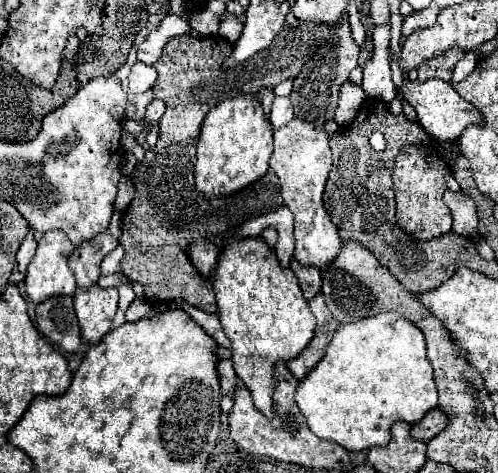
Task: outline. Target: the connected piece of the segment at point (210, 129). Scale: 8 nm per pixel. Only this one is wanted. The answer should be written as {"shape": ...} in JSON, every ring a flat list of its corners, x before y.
{"shape":[[236,96,220,102,206,116,198,140,198,160,194,166,196,190,204,198,230,196,244,190,268,172,272,152,272,126,266,122,262,104,252,96]]}

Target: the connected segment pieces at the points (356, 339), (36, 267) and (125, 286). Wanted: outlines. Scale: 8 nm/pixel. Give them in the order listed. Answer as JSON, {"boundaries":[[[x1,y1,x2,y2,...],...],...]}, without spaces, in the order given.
{"boundaries":[[[382,312,360,322,340,324,332,344,328,344,326,356,304,380,300,380,296,388,296,404,304,414,308,428,322,440,332,440,350,452,370,446,386,446,390,442,390,426,394,422,404,420,418,424,430,408,438,406,422,330,396,312]],[[50,230,42,236,42,240,38,242,36,254,32,258,32,262,28,264,28,274,26,274,26,294,40,304,42,300,54,296,54,294,72,294,76,290,76,278,74,272,68,268,68,258,70,254,76,250,76,246,72,246,72,242,68,240,68,236,64,232,58,230]],[[128,278,122,280,122,284,118,286,118,292,120,292,120,310,126,312,126,308,130,306,130,302,136,298,134,296,134,290,132,290,132,284,130,284]]]}

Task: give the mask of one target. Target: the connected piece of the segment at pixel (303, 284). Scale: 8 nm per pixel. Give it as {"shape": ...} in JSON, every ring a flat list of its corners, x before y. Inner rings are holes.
{"shape":[[296,260,290,262,290,270,296,274,298,282,300,282,300,288,304,292,304,298,306,300,312,300,318,292,320,292,320,286,322,286,322,278,320,278,320,272,316,268,304,268,302,264,298,264]]}

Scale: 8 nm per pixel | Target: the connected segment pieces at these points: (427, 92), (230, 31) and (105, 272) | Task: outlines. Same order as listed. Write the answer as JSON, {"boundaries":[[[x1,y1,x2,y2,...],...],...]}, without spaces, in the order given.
{"boundaries":[[[404,78,404,82,398,88,398,94,402,96,404,102,408,102,408,104,414,106,414,110,418,112,418,118,420,118,420,124,424,126,424,130,428,130,428,134,436,136,438,140,442,140,446,144,450,140,456,140,466,126,482,122,480,112,470,102,462,100,458,96,458,92,448,82,442,82,442,80,420,82,420,80]],[[226,16,222,20,222,24,220,24,220,36,226,38,228,42,238,40,240,34,242,34,242,30,244,30,244,24,236,16]],[[118,244,118,248,114,248,114,250,102,260,102,272,100,272,100,276,112,276,112,274,122,276,122,268,120,268,122,256,124,256,124,248]]]}

